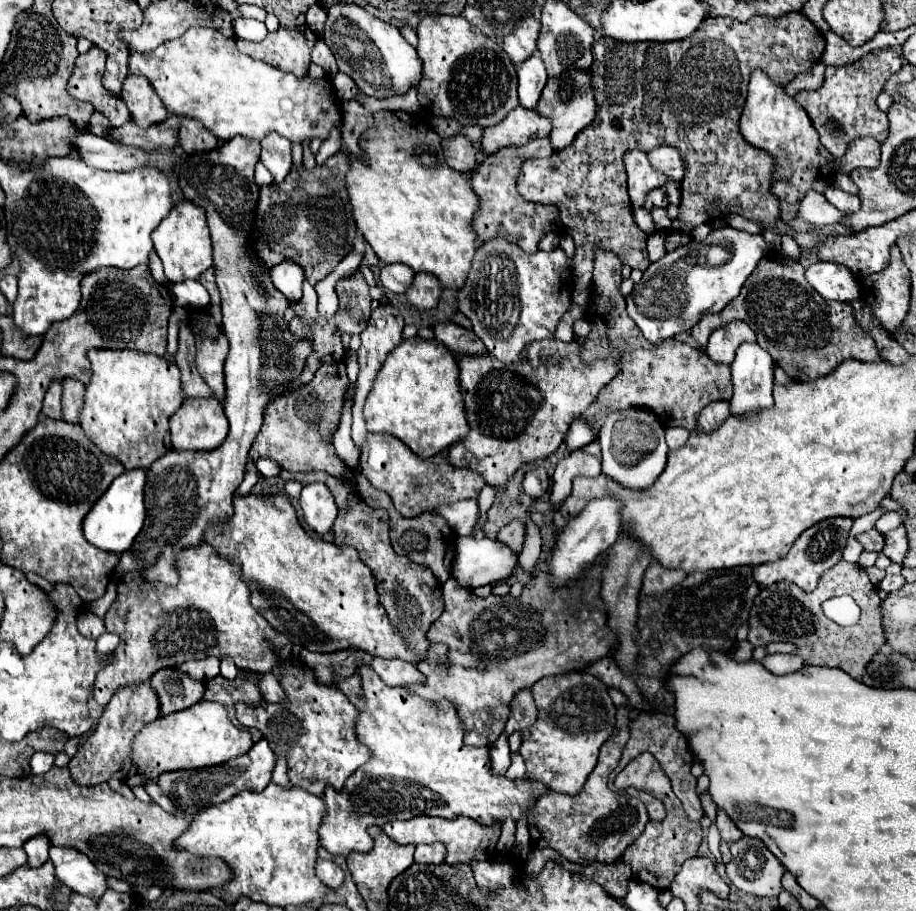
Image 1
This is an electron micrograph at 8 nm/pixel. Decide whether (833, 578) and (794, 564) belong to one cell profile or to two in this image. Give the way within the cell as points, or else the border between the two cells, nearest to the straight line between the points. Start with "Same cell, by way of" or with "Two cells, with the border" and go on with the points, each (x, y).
Two cells, with the border (774, 583), (778, 581), (791, 581), (798, 585), (800, 589), (812, 592), (818, 586), (820, 577), (828, 569), (832, 569), (834, 565), (843, 560)

